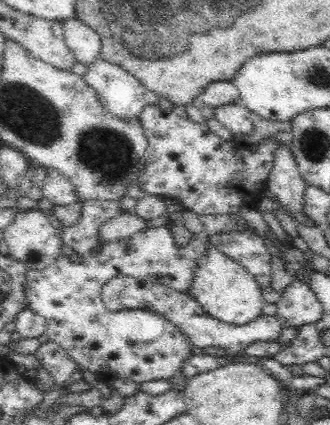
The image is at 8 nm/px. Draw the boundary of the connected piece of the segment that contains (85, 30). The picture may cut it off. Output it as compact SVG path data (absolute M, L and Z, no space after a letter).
M75 16L62 21L66 46L72 50L77 61L90 65L100 57L102 43L100 37L83 21Z

